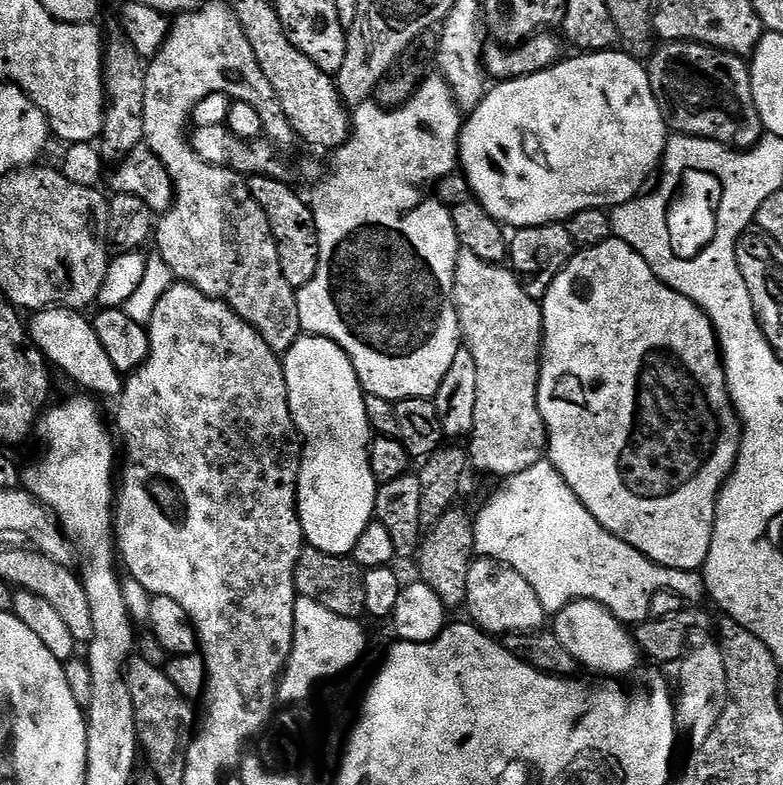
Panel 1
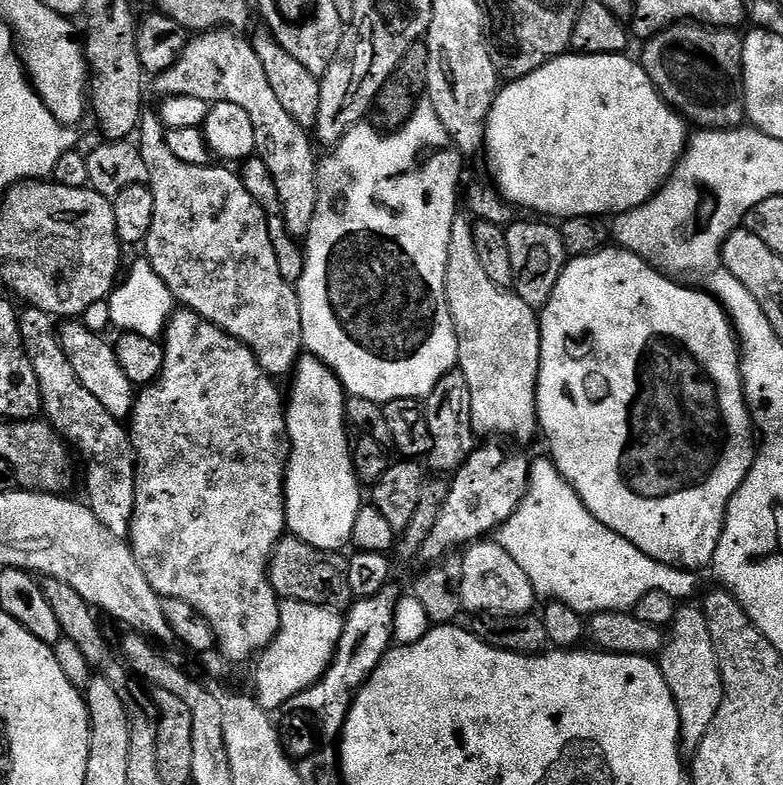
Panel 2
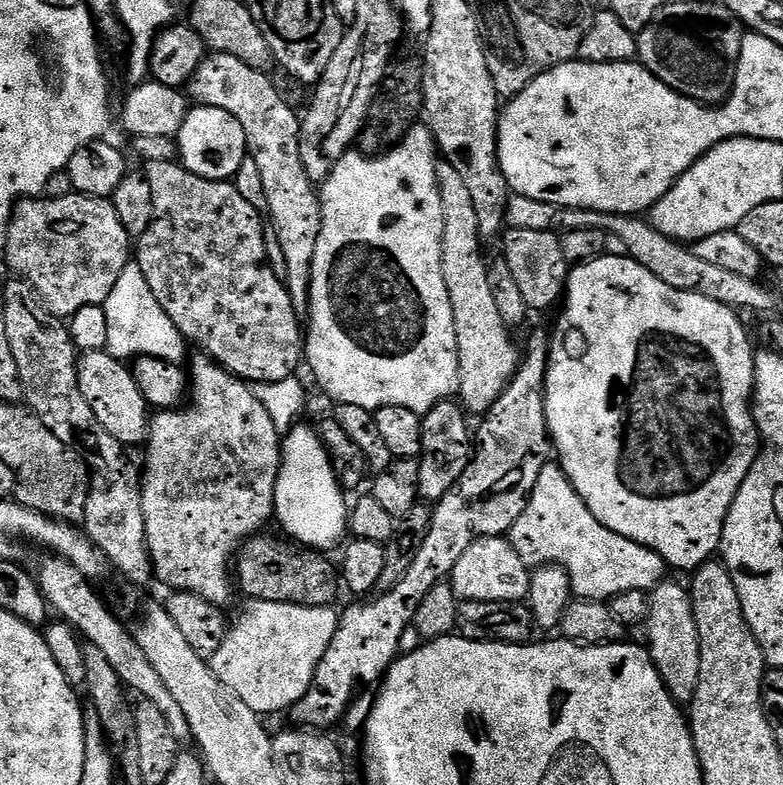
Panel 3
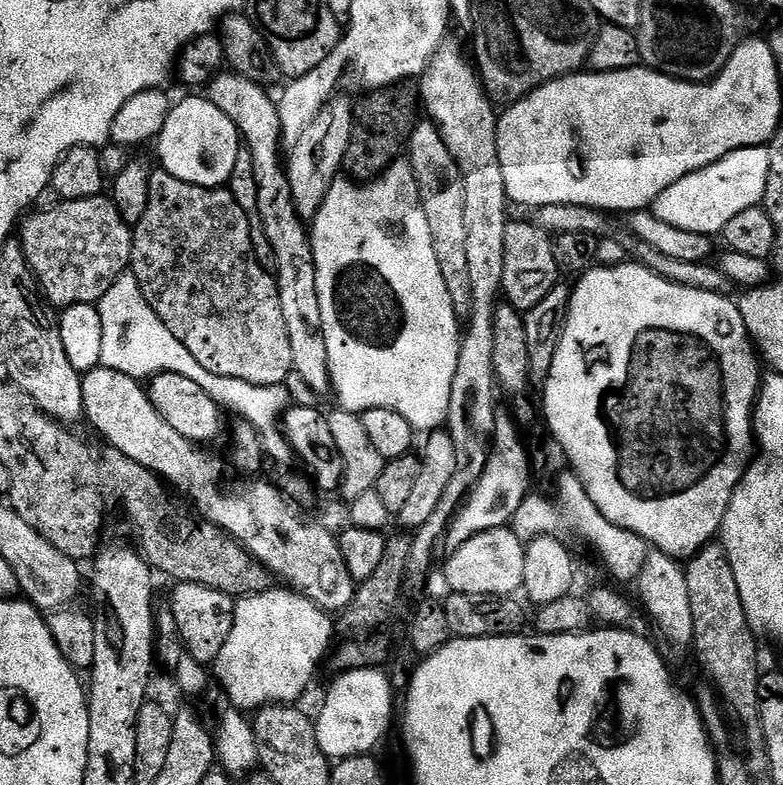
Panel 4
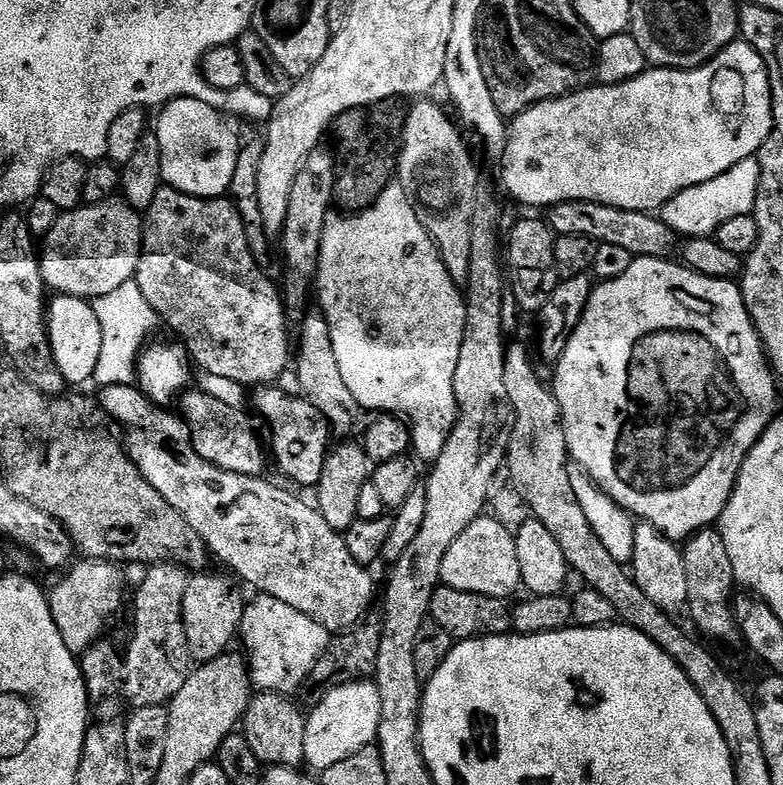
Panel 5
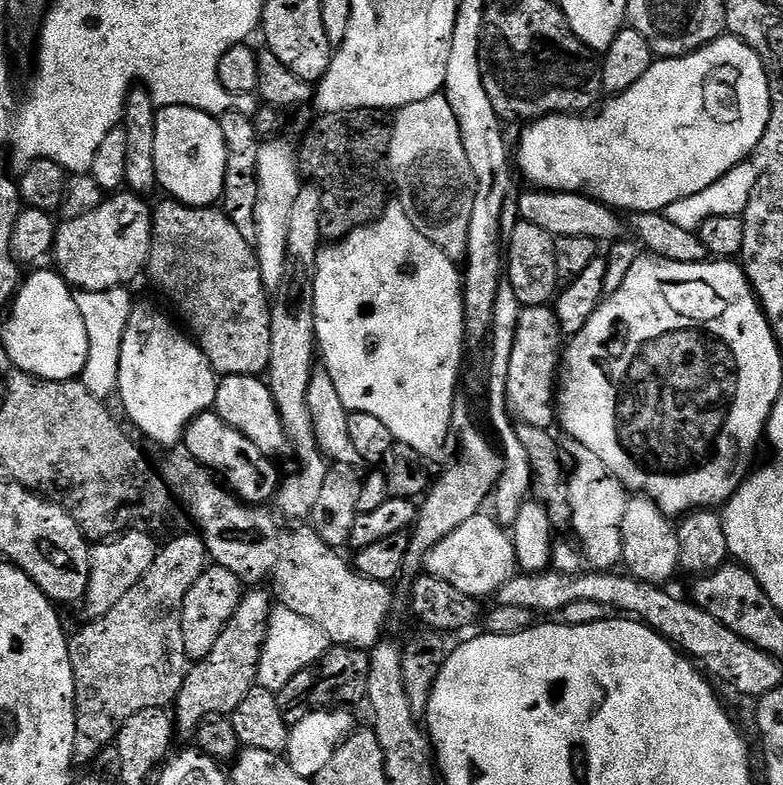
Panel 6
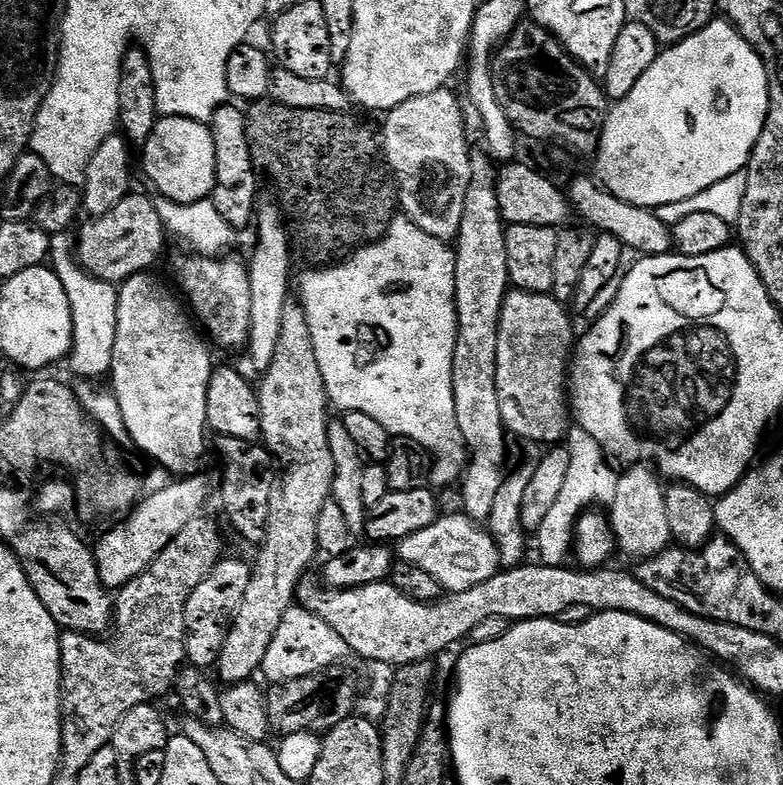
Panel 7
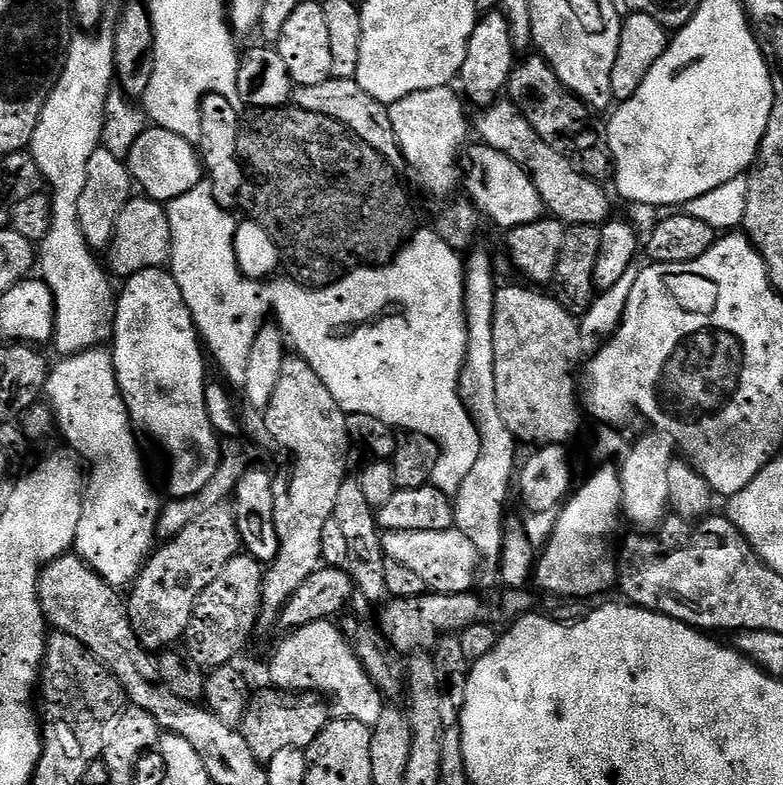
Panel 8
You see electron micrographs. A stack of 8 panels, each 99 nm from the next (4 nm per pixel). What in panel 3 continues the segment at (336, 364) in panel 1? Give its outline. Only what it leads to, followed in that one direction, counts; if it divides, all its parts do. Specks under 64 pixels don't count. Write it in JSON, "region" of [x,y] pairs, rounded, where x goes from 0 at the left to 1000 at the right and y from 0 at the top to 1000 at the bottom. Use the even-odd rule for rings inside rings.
{"region":[[[388,538],[379,539],[373,549],[360,561],[360,580],[358,583],[358,603],[352,610],[352,650],[351,661],[374,683],[372,687],[379,694],[395,701],[419,701],[434,687],[439,678],[446,676],[444,655],[446,638],[439,638],[441,623],[434,620],[434,611],[424,596],[424,583],[419,580],[419,568],[414,564],[407,549],[402,544],[392,545]]]}

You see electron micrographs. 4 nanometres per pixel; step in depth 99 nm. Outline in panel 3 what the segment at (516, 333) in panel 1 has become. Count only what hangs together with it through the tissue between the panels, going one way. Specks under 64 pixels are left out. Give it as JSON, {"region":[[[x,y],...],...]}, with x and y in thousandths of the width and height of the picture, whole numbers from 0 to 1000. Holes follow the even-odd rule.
{"region":[[[570,206],[558,213],[557,220],[567,269],[564,349],[570,369],[575,375],[575,390],[580,395],[582,439],[587,447],[585,504],[599,526],[621,527],[658,478],[667,448],[662,441],[659,445],[659,438],[654,434],[655,419],[649,417],[641,400],[636,400],[636,390],[631,386],[631,375],[623,358],[623,336],[613,327],[616,307],[600,241],[595,232],[590,232],[585,217]]]}

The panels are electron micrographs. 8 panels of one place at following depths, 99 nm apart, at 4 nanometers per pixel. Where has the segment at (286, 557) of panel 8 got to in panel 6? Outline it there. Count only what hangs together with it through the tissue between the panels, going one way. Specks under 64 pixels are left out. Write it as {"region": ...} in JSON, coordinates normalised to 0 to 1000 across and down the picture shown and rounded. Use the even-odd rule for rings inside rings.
{"region":[[[384,238],[381,254],[375,256],[375,268],[370,271],[370,299],[365,303],[365,344],[360,348],[360,364],[351,367],[350,381],[346,383],[345,461],[340,483],[350,502],[350,512],[358,518],[363,544],[373,558],[375,581],[383,585],[383,592],[369,606],[367,603],[361,608],[350,633],[356,656],[364,664],[378,662],[368,665],[388,665],[397,659],[406,639],[406,628],[411,625],[421,600],[420,587],[409,575],[401,555],[401,538],[396,532],[396,517],[391,515],[391,499],[396,497],[396,482],[406,459],[401,359],[406,324],[411,315],[410,283],[411,255],[407,239]],[[323,748],[308,758],[304,777],[299,777],[299,787],[289,792],[289,803],[284,803],[278,818],[273,818],[273,828],[268,828],[263,838],[249,842],[240,852],[238,869],[232,869],[232,879],[222,898],[222,917],[231,934],[249,934],[262,917],[272,912],[291,912],[305,899],[309,889],[328,875],[332,839],[349,773],[350,761],[336,748]]]}

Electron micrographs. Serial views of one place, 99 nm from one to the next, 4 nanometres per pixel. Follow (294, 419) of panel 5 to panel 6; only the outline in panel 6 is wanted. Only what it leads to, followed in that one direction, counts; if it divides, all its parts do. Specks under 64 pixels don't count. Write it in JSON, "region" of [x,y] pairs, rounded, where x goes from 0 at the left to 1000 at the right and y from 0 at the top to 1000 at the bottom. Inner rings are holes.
{"region":[[[299,476],[285,480],[276,490],[276,512],[273,522],[291,543],[299,543],[304,553],[314,553],[335,578],[349,583],[359,583],[374,575],[375,567],[368,546],[363,544],[363,534],[358,530],[358,518],[350,512],[350,502],[345,497],[341,483],[332,479],[310,479]]]}

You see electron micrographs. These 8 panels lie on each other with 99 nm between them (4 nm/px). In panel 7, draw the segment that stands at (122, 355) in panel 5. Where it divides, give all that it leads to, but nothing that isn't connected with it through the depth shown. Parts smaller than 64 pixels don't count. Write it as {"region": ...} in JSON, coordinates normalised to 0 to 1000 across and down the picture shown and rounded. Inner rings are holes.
{"region":[[[91,294],[74,296],[66,301],[64,340],[83,364],[93,400],[93,438],[84,464],[92,468],[98,482],[121,485],[125,479],[137,480],[143,473],[146,456],[146,431],[151,420],[149,363],[115,350],[97,325],[98,302]]]}

